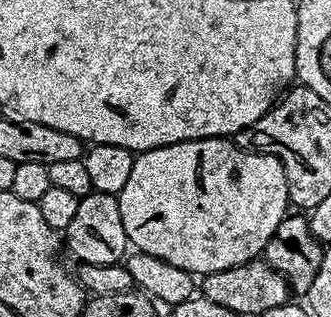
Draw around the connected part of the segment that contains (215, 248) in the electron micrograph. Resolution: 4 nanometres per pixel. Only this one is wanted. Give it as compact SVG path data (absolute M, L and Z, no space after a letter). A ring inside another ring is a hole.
M209 138L207 140L183 140L177 144L167 144L161 148L151 148L149 152L141 152L136 156L134 166L130 169L130 178L126 186L122 186L118 197L122 210L122 226L126 226L129 245L137 252L154 254L154 258L162 258L162 262L171 262L174 266L182 266L182 270L193 274L207 274L218 270L230 270L230 266L244 264L248 260L257 259L263 253L266 242L278 230L290 208L288 199L288 183L282 170L282 162L259 150L239 148L228 138Z

